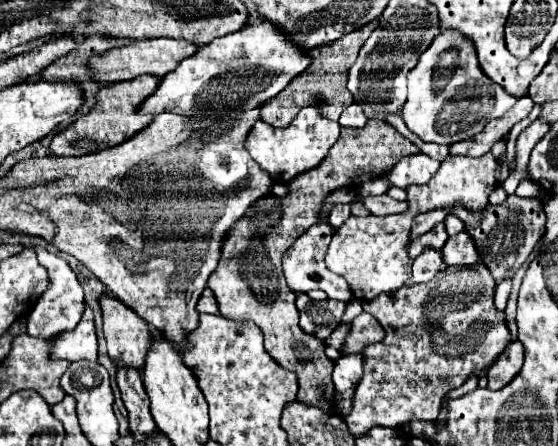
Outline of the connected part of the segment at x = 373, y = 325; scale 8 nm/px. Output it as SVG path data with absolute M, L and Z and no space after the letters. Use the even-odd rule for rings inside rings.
M363 311L351 323L351 331L349 331L347 339L345 339L344 350L341 351L341 356L359 353L365 345L381 341L383 337L385 337L385 333L383 333L383 327L379 325L379 321L373 315Z

